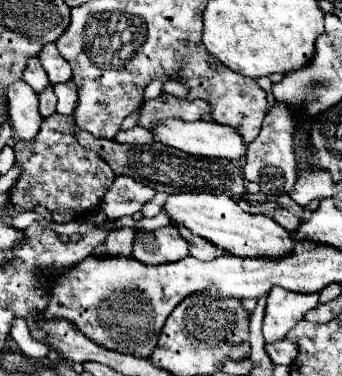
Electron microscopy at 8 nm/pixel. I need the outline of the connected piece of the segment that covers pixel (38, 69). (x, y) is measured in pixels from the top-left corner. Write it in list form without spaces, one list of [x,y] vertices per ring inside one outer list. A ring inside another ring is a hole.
[[[33,57],[33,59],[27,61],[27,69],[25,69],[25,73],[23,73],[23,81],[25,81],[35,93],[41,93],[41,91],[45,91],[45,87],[51,87],[51,83],[49,83],[49,79],[47,79],[47,73],[43,71],[43,67],[41,67],[41,63],[39,63],[37,57]]]

